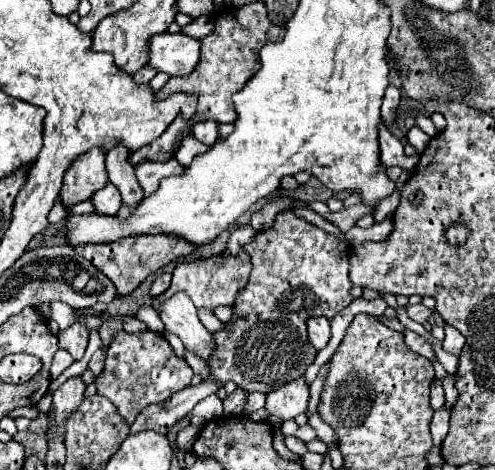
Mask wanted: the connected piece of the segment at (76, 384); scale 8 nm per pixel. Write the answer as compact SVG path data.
M71 377L63 385L59 385L57 391L53 391L53 407L55 407L55 419L49 421L49 431L53 435L65 435L65 421L67 417L81 405L85 383L81 377Z

